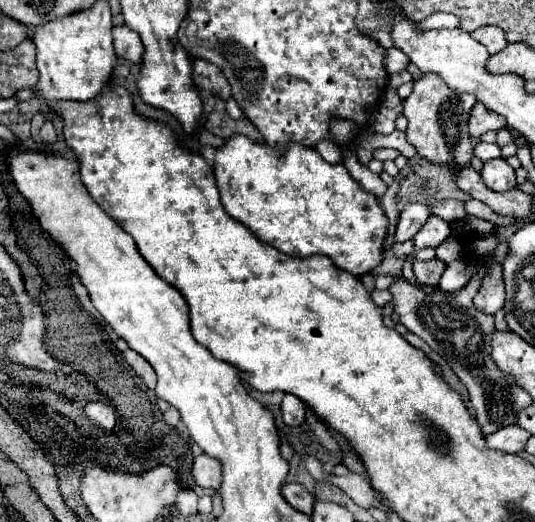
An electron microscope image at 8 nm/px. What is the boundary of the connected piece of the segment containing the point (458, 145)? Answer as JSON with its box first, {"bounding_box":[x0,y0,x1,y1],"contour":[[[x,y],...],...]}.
{"bounding_box":[403,74,477,166],"contour":[[[423,74],[421,78],[413,80],[413,92],[403,100],[403,116],[409,120],[405,132],[407,140],[429,162],[445,166],[461,166],[471,162],[473,144],[469,138],[467,120],[475,102],[477,98],[471,98],[471,94],[451,90],[437,74]]]}

